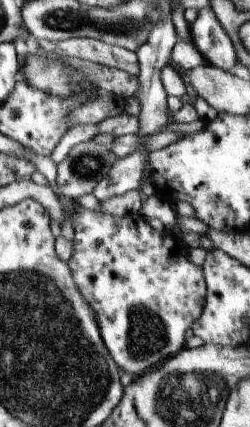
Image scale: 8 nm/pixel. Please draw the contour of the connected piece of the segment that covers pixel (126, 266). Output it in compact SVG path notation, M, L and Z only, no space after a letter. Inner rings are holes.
M75 203L72 210L74 228L71 258L66 262L74 284L96 316L106 348L114 362L130 376L141 376L148 368L178 354L186 346L186 332L200 318L206 302L206 283L201 266L188 260L189 247L166 229L154 230L142 216L114 216L95 212Z

